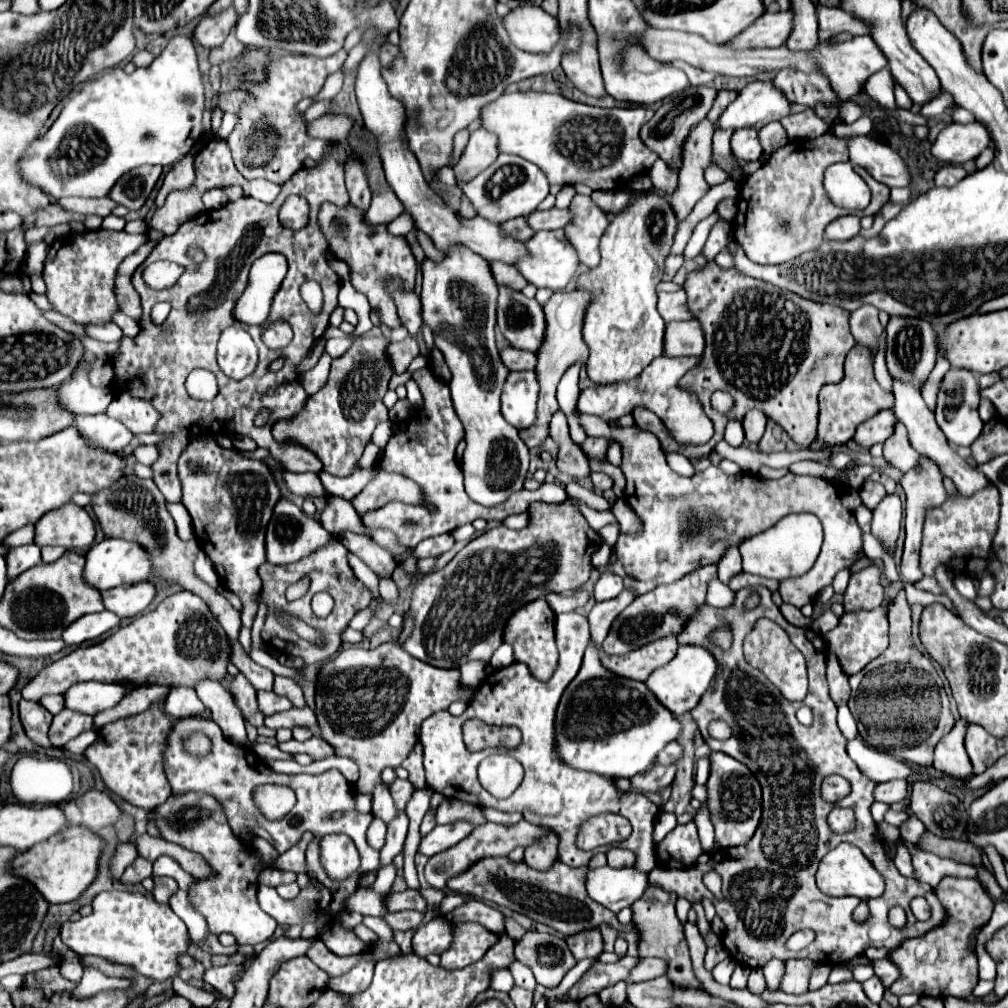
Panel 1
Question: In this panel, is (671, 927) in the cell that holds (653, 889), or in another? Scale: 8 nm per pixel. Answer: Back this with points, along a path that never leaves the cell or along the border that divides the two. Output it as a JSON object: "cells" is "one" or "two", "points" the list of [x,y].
{"cells":"one","points":[[660,921]]}

